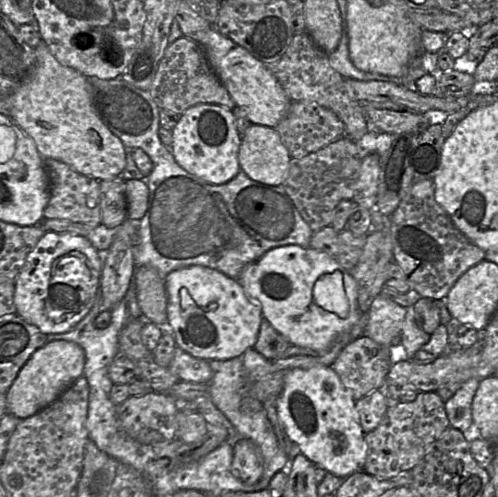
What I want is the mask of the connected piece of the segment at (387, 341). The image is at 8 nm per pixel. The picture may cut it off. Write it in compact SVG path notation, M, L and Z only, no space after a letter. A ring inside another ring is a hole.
M381 294L373 300L366 315L366 329L363 335L388 347L389 350L392 345L399 343L397 341L399 335L400 343L405 348L405 359L407 360L411 360L414 354L429 341L431 336L417 325L414 320L413 309L405 308Z

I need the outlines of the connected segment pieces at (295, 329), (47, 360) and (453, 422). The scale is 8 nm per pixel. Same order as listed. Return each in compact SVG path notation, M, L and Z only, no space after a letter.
M299 245L277 247L247 265L237 281L260 306L263 317L291 345L322 351L340 334L360 324L358 284L326 252Z
M56 340L46 343L32 355L7 391L7 413L25 419L52 404L83 375L85 360L83 348L75 342Z
M470 378L463 382L454 395L445 402L449 426L462 432L473 431L472 402L480 379Z

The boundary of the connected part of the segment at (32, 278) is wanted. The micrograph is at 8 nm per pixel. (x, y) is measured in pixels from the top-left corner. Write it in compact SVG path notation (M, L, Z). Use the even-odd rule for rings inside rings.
M46 232L28 253L15 279L16 313L46 335L67 332L93 307L101 273L102 257L88 239L77 234Z

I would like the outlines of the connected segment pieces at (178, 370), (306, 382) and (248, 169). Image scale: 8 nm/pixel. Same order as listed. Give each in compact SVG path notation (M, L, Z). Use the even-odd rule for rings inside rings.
M178 346L168 368L184 382L209 383L214 375L209 361L196 358Z
M332 366L287 370L283 390L275 401L279 419L300 452L315 465L341 478L363 471L367 457L366 433L359 422L355 403Z
M252 124L242 135L238 159L250 179L266 185L282 185L289 175L291 156L272 127Z

